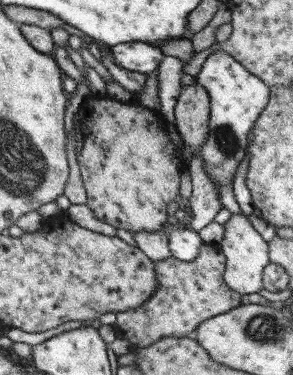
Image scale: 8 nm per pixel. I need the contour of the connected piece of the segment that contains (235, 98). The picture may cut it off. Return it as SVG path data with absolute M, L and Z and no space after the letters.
M216 47L202 64L201 72L196 76L197 82L206 88L210 100L209 136L201 146L198 158L203 161L205 173L217 183L220 192L222 208L227 208L232 214L237 214L239 205L233 193L235 173L239 164L245 158L247 134L255 127L259 116L263 113L268 100L270 89L258 76L249 72L240 62L237 62L228 52Z

